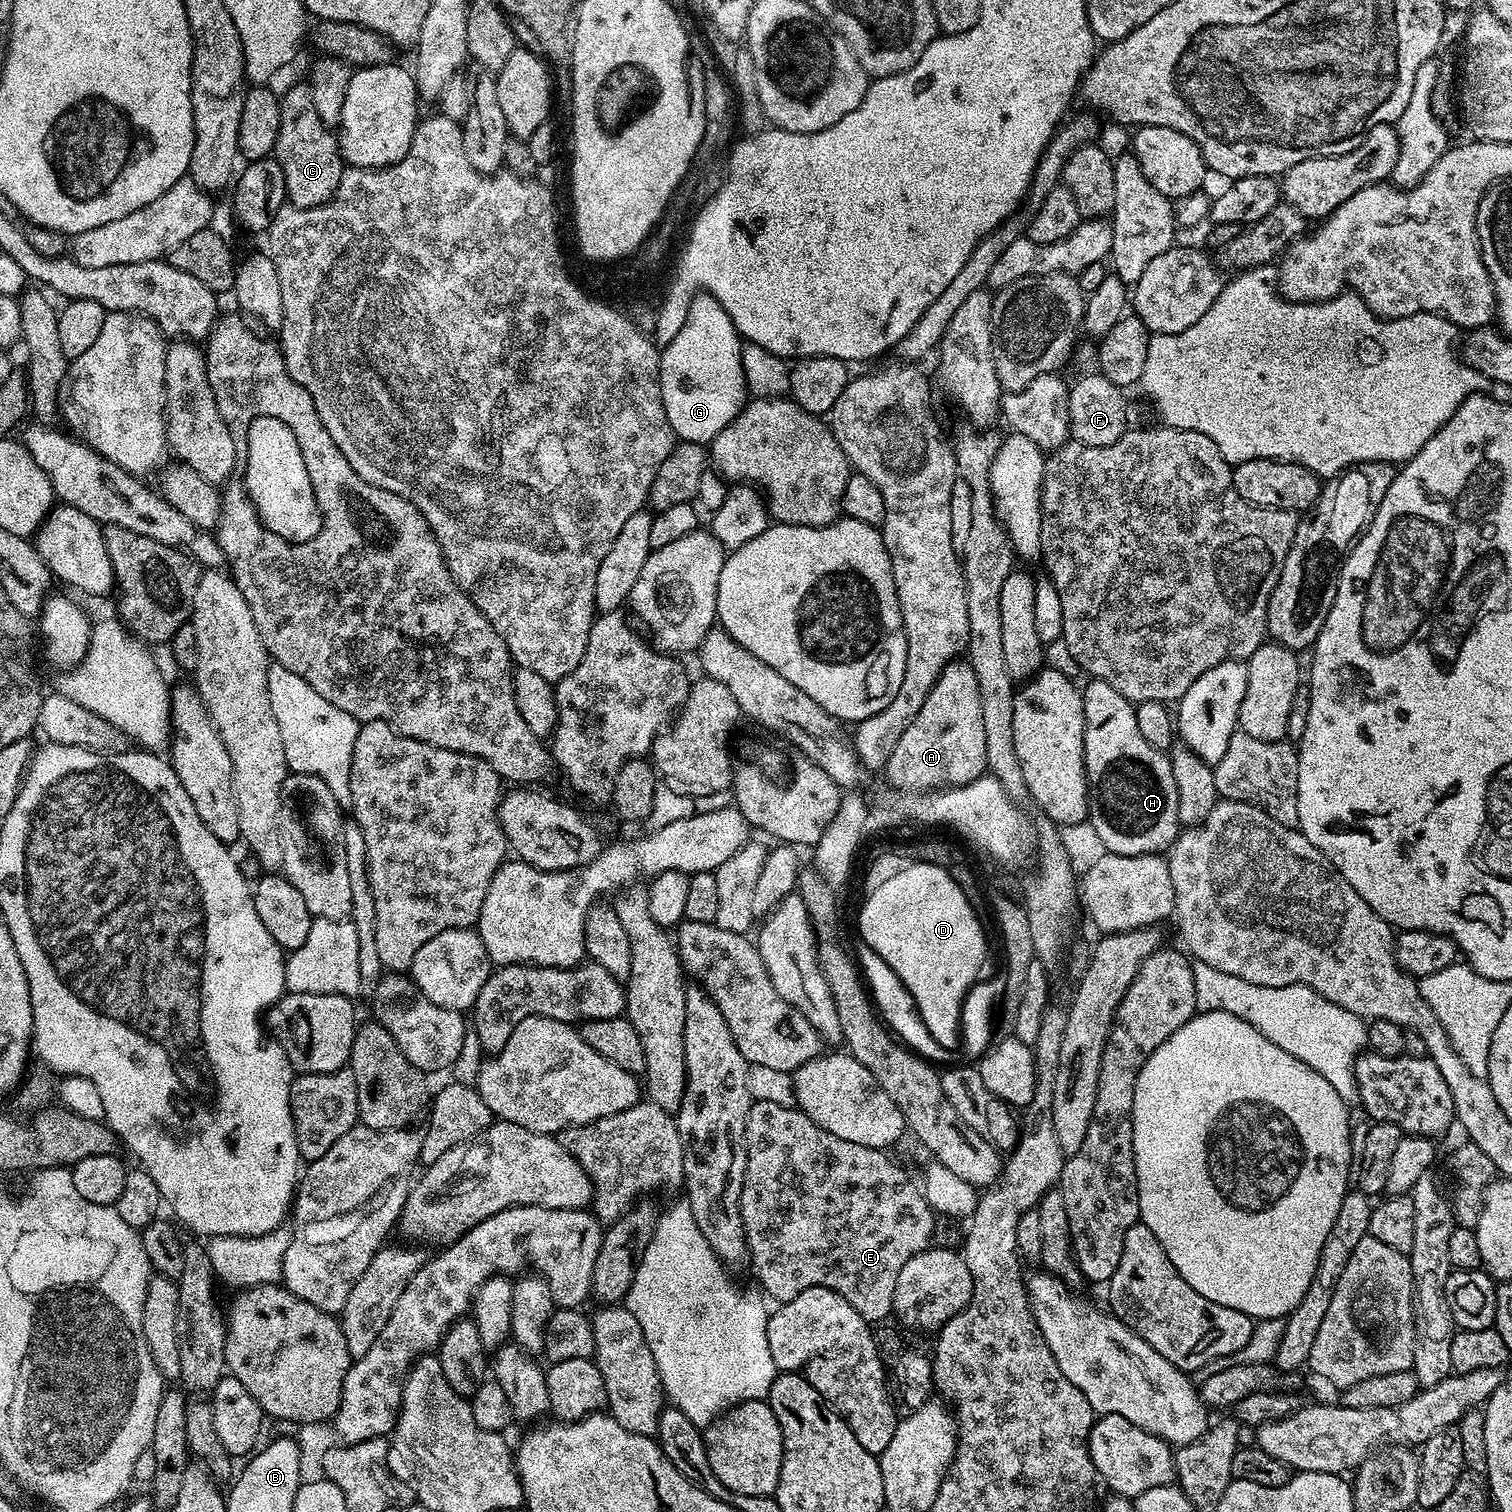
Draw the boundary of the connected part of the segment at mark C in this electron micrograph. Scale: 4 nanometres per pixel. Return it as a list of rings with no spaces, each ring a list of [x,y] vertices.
[[[311,83],[296,84],[282,92],[280,109],[282,126],[278,126],[274,159],[282,166],[282,174],[286,174],[287,203],[295,208],[322,206],[335,196],[346,167],[340,155],[337,133],[326,122],[322,122],[322,118],[318,118]]]

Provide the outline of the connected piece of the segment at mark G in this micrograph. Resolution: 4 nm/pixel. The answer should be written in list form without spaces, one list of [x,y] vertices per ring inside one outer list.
[[[697,291],[687,308],[686,322],[683,323],[682,329],[674,336],[668,345],[661,349],[660,366],[659,366],[659,388],[662,390],[663,409],[666,410],[666,416],[670,421],[670,426],[674,429],[676,436],[685,443],[708,444],[713,437],[721,432],[744,408],[748,400],[747,388],[745,386],[745,372],[742,370],[741,350],[743,348],[742,338],[733,324],[733,320],[726,312],[725,308],[718,302],[716,296],[708,292]]]

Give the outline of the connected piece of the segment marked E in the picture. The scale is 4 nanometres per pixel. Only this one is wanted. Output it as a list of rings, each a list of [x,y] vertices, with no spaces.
[[[757,1100],[750,1106],[750,1114],[746,1118],[746,1134],[744,1145],[748,1151],[748,1161],[744,1171],[744,1185],[740,1195],[740,1213],[742,1226],[748,1243],[748,1255],[751,1267],[756,1267],[756,1276],[760,1284],[776,1299],[776,1302],[793,1300],[802,1294],[802,1290],[810,1290],[814,1286],[822,1286],[842,1294],[858,1314],[869,1322],[884,1322],[893,1315],[894,1286],[898,1286],[898,1270],[914,1258],[914,1254],[923,1252],[933,1243],[932,1231],[936,1228],[937,1217],[928,1199],[924,1197],[919,1187],[912,1185],[912,1180],[888,1157],[887,1151],[870,1146],[858,1146],[858,1142],[846,1142],[846,1138],[838,1138],[830,1134],[830,1130],[822,1130],[822,1126],[815,1124],[806,1113],[793,1106],[778,1106],[778,1102],[762,1102]]]

